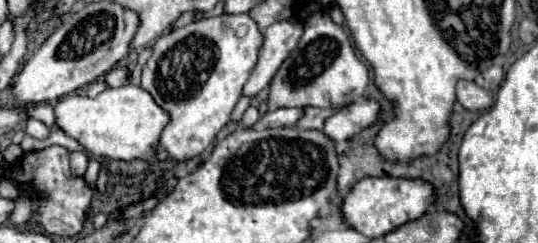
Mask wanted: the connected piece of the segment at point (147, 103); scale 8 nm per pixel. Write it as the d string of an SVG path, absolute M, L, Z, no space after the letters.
M141 86L107 88L95 98L73 94L55 106L57 126L71 138L75 138L95 158L109 160L143 160L153 162L163 128L169 122L167 110L163 110L147 90Z

